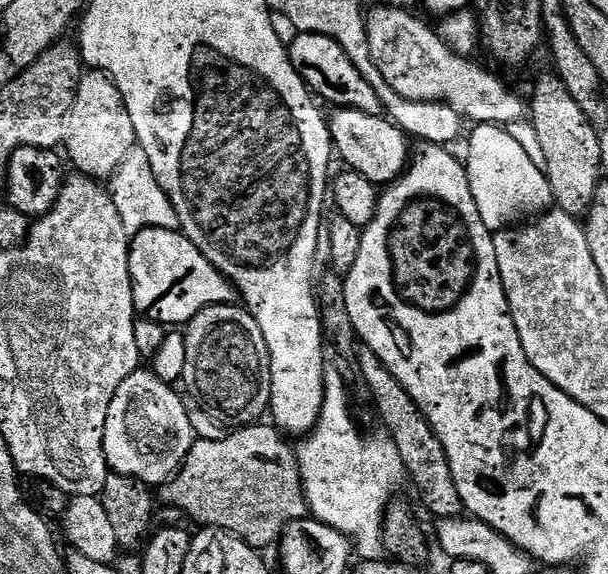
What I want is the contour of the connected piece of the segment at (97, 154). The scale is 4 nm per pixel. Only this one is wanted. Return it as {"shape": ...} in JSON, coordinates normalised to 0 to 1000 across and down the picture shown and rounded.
{"shape":[[[161,122],[132,132],[123,176],[107,211],[102,247],[102,256],[110,258],[109,277],[123,284],[122,298],[151,310],[181,310],[209,280],[224,251],[219,206],[212,206],[212,192],[202,183],[183,134]]]}

